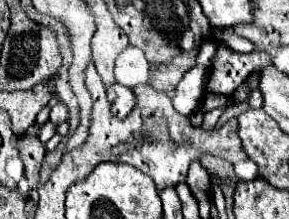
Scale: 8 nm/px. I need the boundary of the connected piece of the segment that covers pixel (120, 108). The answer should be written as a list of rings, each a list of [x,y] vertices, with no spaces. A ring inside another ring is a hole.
[[[112,83],[108,89],[106,89],[106,95],[108,95],[108,103],[110,103],[110,111],[112,111],[112,117],[126,117],[134,105],[134,93],[124,87],[124,85],[118,85],[118,83]]]

